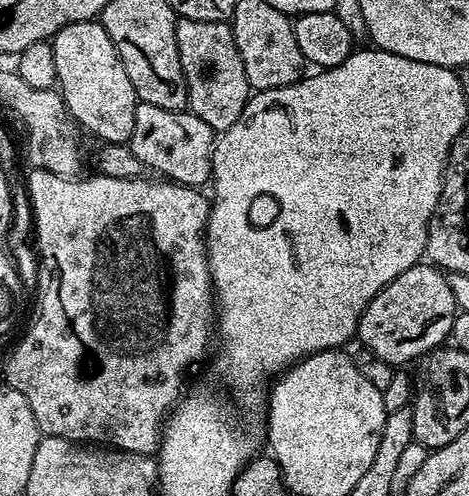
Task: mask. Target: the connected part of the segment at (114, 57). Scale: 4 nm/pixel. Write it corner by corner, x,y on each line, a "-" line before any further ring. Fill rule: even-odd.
100,20
71,23
52,37
51,44
55,55
56,88
65,101
70,117
82,130
90,129
98,137
98,142
126,144
135,125
135,111
139,102
135,95
135,87
131,87
131,79
127,79
127,71
123,71
123,63
115,51
115,43
111,43

